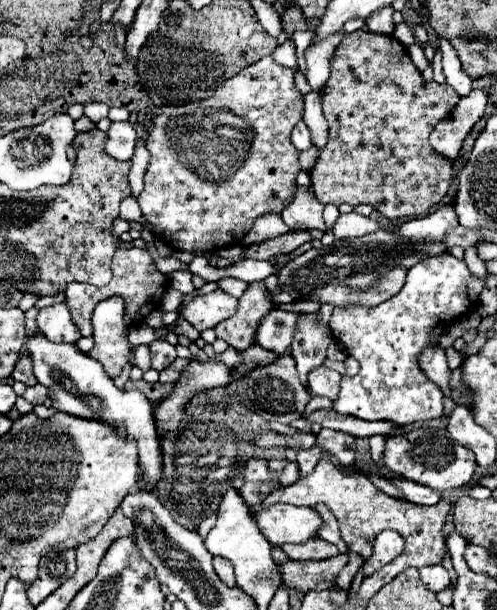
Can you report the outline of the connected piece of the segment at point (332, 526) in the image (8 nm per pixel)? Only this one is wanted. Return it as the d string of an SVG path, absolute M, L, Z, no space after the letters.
M316 505L316 507L312 507L314 511L318 511L318 515L322 517L322 525L320 525L320 531L316 531L316 535L320 537L320 539L324 539L324 541L330 541L330 543L334 543L338 549L340 549L340 553L346 553L348 551L348 545L342 541L342 537L340 537L340 529L338 529L338 521L336 521L336 517L332 515L332 511L326 507L326 505Z

